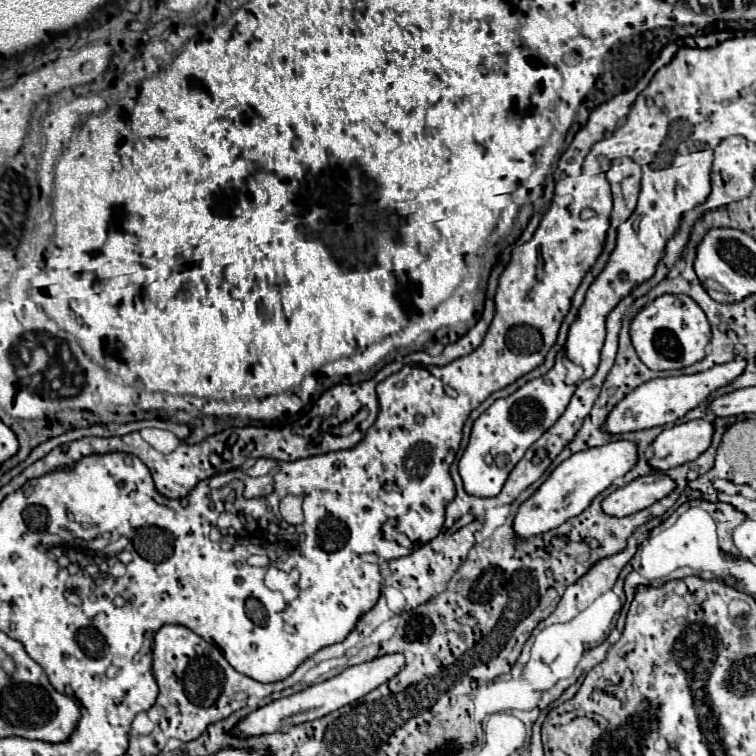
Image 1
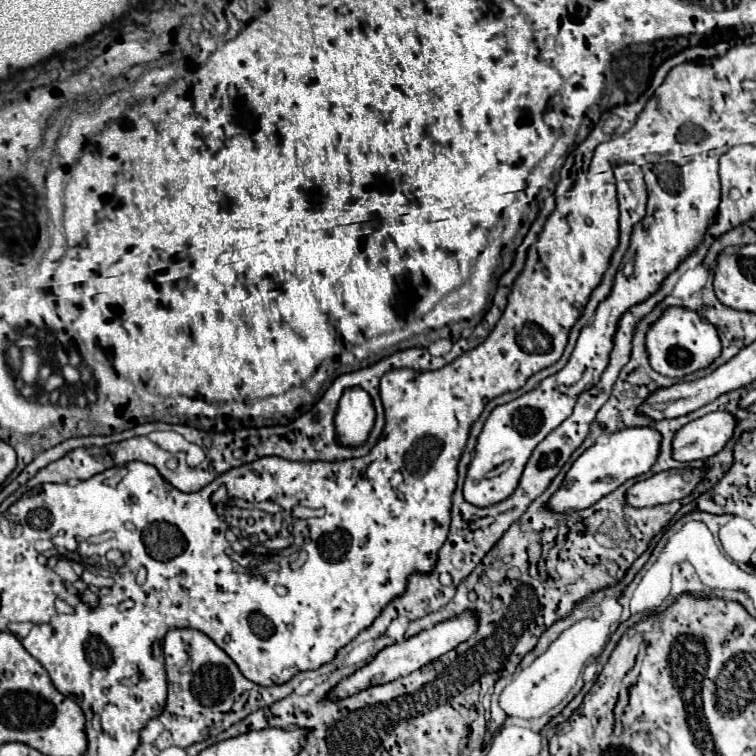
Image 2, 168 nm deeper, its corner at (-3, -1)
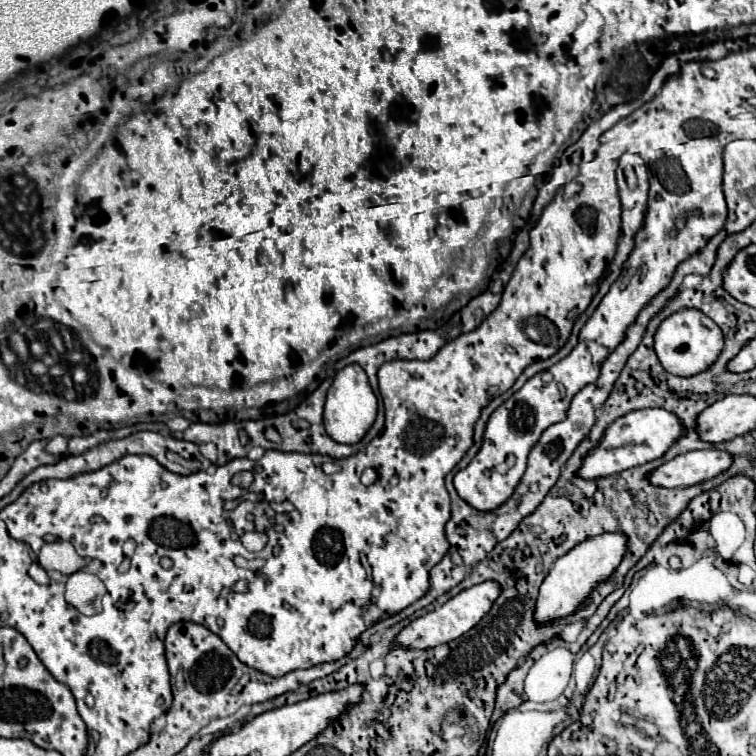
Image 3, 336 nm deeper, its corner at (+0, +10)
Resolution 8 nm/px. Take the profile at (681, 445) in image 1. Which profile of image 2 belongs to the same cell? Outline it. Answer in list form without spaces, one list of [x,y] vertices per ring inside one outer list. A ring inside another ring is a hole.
[[[729,412],[705,414],[677,430],[673,438],[673,458],[679,462],[705,460],[725,446],[733,428],[735,418]]]

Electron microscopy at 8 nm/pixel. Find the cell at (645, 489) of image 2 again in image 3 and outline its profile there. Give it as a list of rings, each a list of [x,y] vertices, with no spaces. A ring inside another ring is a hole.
[[[720,449],[688,451],[654,469],[648,479],[662,487],[690,487],[710,481],[732,465],[734,457]]]

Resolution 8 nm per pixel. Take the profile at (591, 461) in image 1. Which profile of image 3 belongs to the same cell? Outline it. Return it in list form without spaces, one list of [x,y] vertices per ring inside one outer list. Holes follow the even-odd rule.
[[[640,409],[616,419],[604,433],[600,445],[590,451],[578,469],[578,475],[584,479],[600,479],[608,475],[622,473],[624,469],[644,465],[648,461],[660,459],[672,445],[684,435],[684,425],[666,409]]]

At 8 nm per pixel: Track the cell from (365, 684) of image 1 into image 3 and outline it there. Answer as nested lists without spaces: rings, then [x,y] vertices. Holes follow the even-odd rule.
[[[484,581],[484,583],[478,583],[470,589],[464,589],[456,597],[448,599],[444,605],[440,605],[434,611],[428,611],[426,615],[414,619],[408,627],[404,627],[398,633],[396,641],[408,649],[430,649],[430,647],[448,643],[452,639],[458,639],[460,635],[470,631],[474,625],[478,625],[478,621],[490,611],[498,593],[502,593],[502,587],[498,581]]]

